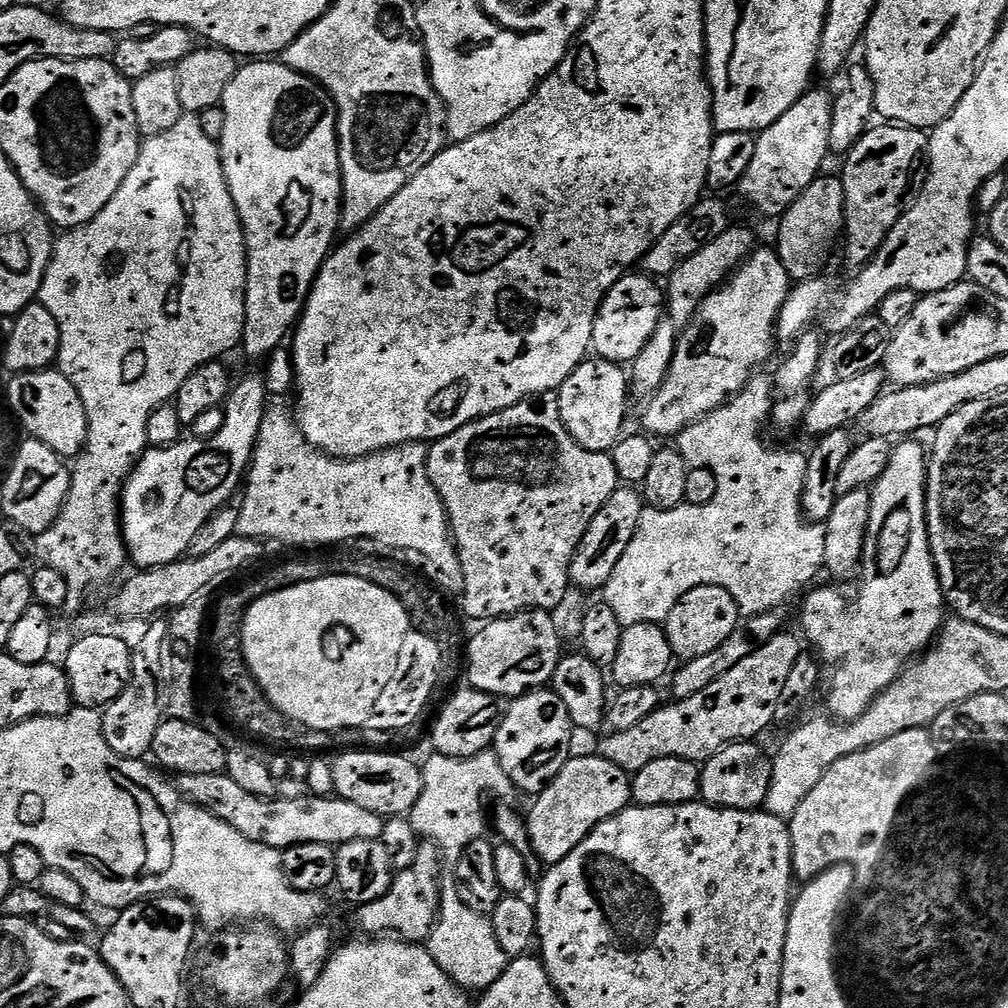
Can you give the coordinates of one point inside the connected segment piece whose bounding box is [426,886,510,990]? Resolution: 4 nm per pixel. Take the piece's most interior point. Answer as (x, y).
(463, 942)

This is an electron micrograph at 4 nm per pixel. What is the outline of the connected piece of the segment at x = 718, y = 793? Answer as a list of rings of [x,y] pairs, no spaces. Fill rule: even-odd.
[[[756,742],[728,744],[718,754],[703,761],[700,768],[700,796],[714,808],[751,812],[764,803],[772,781],[772,760]]]

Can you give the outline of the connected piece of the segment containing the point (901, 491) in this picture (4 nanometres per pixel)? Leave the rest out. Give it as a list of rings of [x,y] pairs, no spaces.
[[[908,438],[893,447],[886,470],[871,489],[870,526],[864,539],[864,557],[860,559],[858,569],[860,589],[853,596],[847,596],[836,588],[813,587],[807,593],[809,596],[805,598],[804,609],[800,612],[803,639],[807,643],[809,640],[816,647],[815,655],[832,667],[832,673],[826,676],[828,708],[840,722],[857,720],[868,711],[869,706],[898,679],[910,661],[919,657],[935,641],[946,623],[946,601],[932,561],[924,509],[924,485],[928,482],[926,448],[914,441]]]

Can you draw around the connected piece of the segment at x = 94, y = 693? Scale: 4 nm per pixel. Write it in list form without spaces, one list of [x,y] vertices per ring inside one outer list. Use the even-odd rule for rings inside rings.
[[[84,634],[72,644],[68,657],[62,660],[64,673],[68,675],[73,701],[81,708],[104,710],[114,702],[131,680],[132,651],[130,644],[120,636]]]

